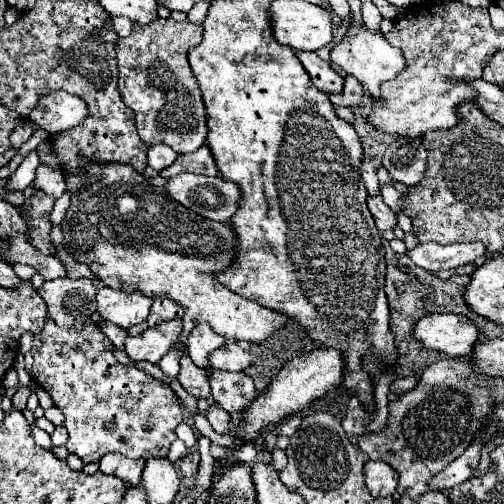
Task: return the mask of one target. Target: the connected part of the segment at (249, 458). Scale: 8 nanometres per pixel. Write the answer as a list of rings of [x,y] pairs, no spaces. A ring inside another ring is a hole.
[[[248,443],[248,445],[244,445],[244,447],[242,447],[242,451],[236,451],[234,455],[236,455],[236,459],[240,459],[242,463],[252,465],[252,463],[254,463],[254,459],[256,459],[256,455],[258,455],[258,449],[254,447],[254,443]]]

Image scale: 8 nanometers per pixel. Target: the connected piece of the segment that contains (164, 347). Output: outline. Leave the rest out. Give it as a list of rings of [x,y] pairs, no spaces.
[[[170,319],[166,323],[160,323],[158,327],[146,329],[136,337],[128,335],[124,343],[124,351],[130,357],[130,361],[158,363],[172,347],[172,343],[176,343],[180,333],[182,333],[182,321]]]

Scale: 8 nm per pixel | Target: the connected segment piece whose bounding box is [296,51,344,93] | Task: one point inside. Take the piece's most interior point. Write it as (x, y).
(323, 76)

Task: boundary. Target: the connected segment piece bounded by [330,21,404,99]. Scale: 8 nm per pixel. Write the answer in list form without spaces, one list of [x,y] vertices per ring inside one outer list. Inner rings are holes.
[[[350,21],[350,25],[346,27],[346,35],[344,35],[344,39],[338,41],[338,43],[330,49],[330,59],[332,59],[336,65],[340,65],[348,75],[354,75],[362,85],[366,85],[366,89],[370,91],[370,95],[372,95],[374,99],[380,99],[380,83],[386,81],[386,79],[396,77],[396,75],[402,71],[402,67],[404,67],[404,55],[402,55],[400,49],[392,47],[392,45],[384,39],[382,33],[372,33],[370,29],[366,29],[364,23],[360,25],[360,29],[358,29],[356,35],[350,35],[350,27],[352,27],[352,21]]]

